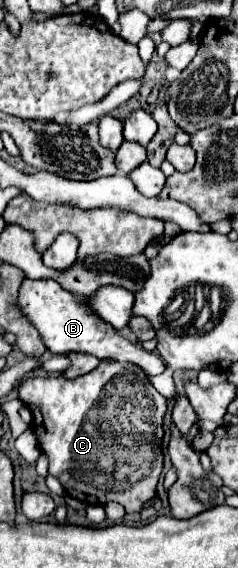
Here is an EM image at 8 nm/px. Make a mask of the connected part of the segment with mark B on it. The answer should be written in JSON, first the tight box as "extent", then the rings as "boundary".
{"extent":[16,278,164,376],"boundary":[[[24,278],[16,304],[20,306],[20,312],[28,318],[28,322],[38,330],[44,346],[52,354],[82,352],[82,354],[92,354],[96,358],[116,358],[120,362],[134,362],[142,366],[148,376],[156,376],[164,370],[164,362],[158,354],[146,352],[142,344],[122,338],[112,326],[96,318],[96,314],[92,314],[84,306],[84,300],[86,300],[84,296],[74,296],[66,292],[56,280]]]}

